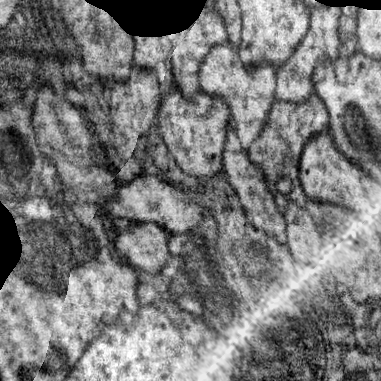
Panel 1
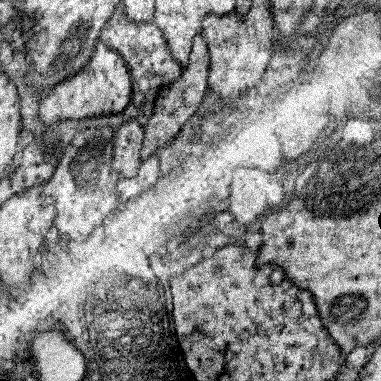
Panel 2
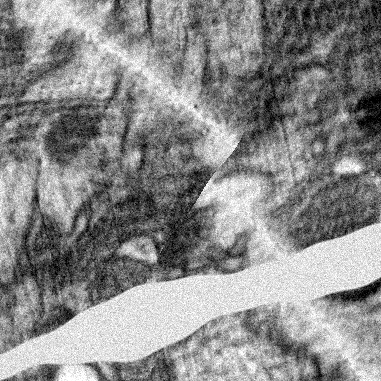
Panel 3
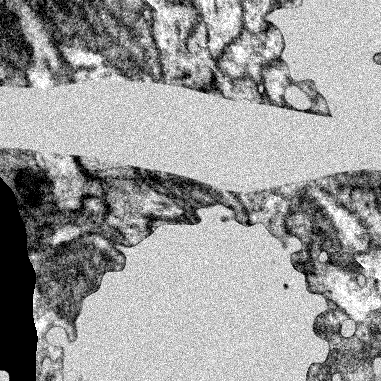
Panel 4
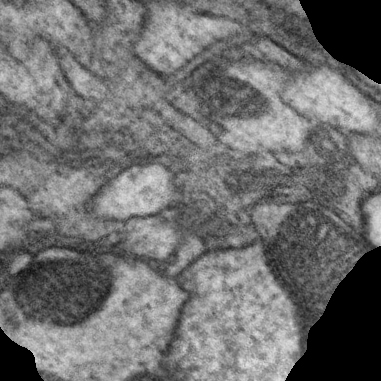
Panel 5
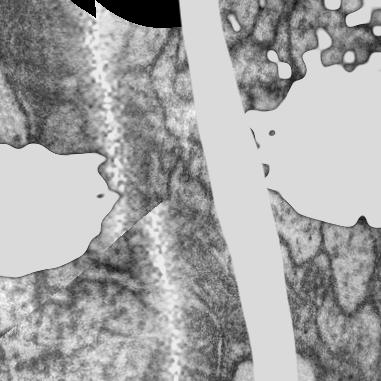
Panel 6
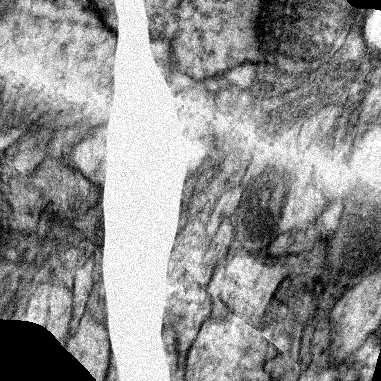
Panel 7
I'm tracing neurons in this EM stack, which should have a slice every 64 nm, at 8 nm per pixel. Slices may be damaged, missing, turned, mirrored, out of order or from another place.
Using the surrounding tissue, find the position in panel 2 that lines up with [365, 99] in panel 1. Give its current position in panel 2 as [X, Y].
[65, 21]

